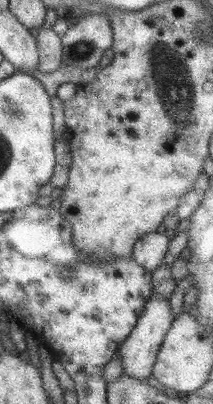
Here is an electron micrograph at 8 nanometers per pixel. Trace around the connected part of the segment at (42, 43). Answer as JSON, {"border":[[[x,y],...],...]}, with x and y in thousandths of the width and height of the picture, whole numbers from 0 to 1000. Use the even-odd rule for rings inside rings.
{"border":[[[197,57],[160,94],[178,124],[169,173],[197,183],[272,173],[291,144],[291,109],[286,94],[249,77],[249,67],[225,67]]]}

